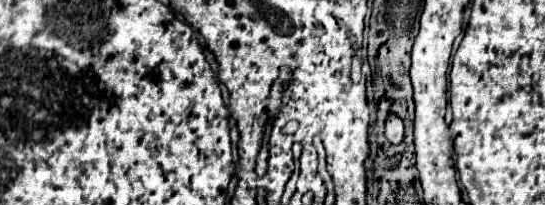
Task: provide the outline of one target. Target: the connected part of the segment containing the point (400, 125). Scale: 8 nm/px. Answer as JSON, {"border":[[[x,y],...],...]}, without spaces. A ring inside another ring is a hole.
{"border":[[[388,112],[386,124],[384,124],[384,134],[386,134],[386,140],[392,144],[400,144],[404,138],[404,122],[392,112]]]}

